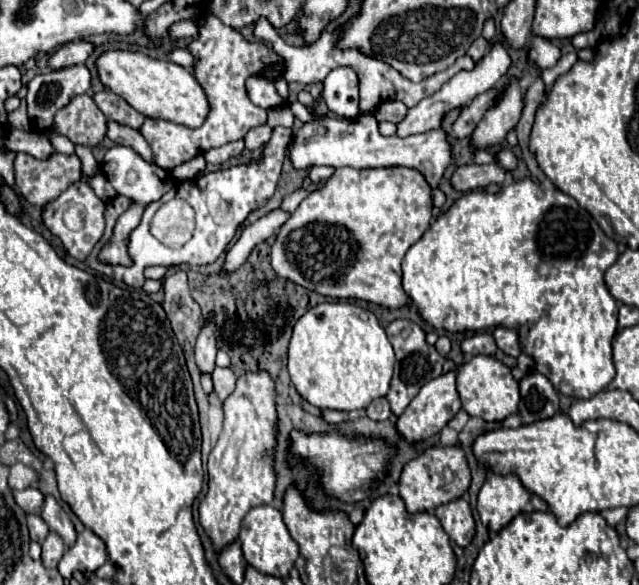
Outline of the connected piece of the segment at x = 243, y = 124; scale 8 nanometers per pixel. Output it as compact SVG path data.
M205 16L199 20L199 38L187 44L187 50L195 56L193 76L203 88L207 100L209 100L209 114L201 128L187 128L175 122L147 118L147 122L141 126L141 134L151 146L155 164L163 170L171 172L175 166L195 158L201 152L207 152L209 148L223 146L233 140L241 140L251 128L261 126L267 122L267 112L257 108L245 90L245 80L253 75L263 75L264 68L284 69L284 61L281 56L273 52L265 42L249 42L245 40L235 28L225 26L215 16Z

